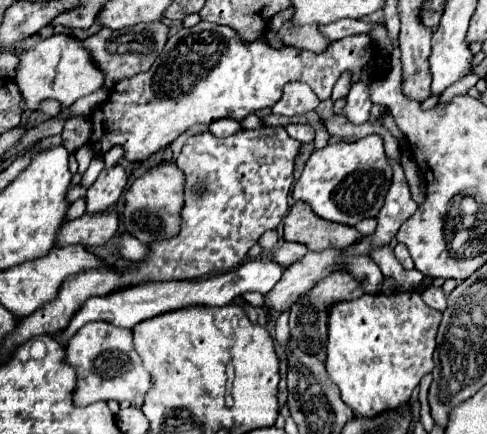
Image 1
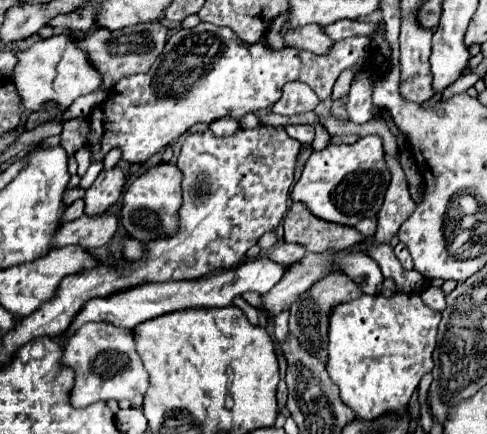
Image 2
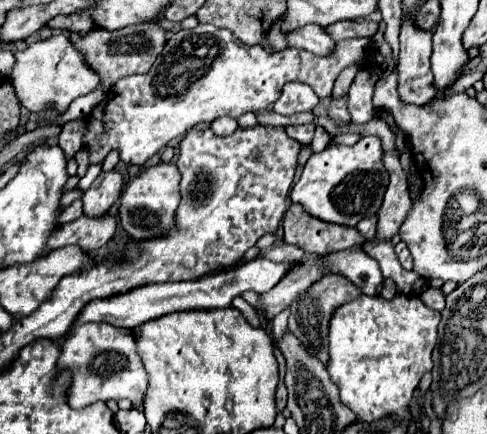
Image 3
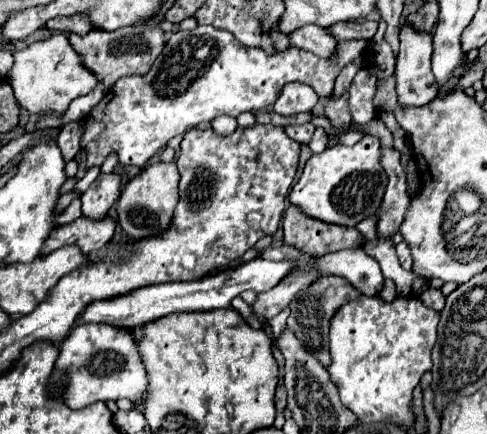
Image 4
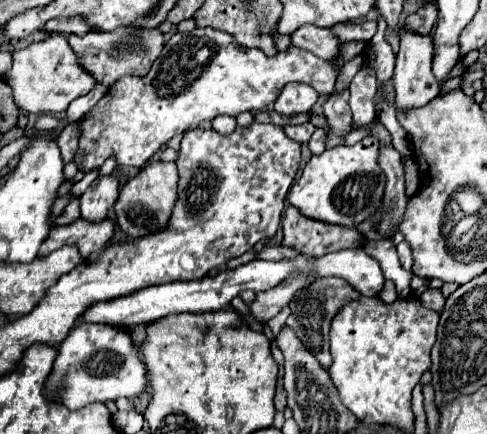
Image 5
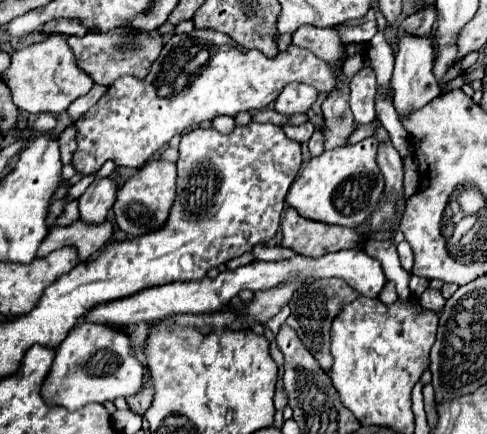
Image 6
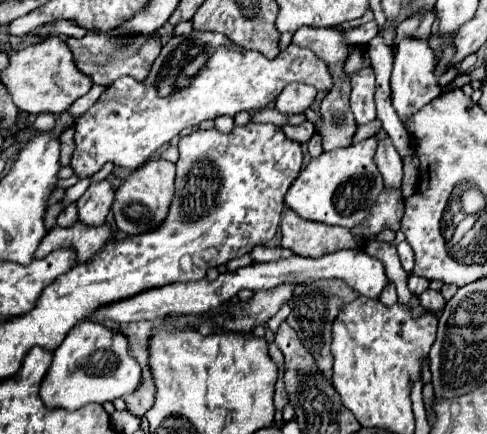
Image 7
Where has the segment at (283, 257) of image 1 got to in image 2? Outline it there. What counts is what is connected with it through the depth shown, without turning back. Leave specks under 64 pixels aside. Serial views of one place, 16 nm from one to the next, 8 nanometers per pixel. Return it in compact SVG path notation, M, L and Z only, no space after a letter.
M282 244L282 246L276 246L274 250L268 250L266 256L274 262L286 262L286 264L292 264L292 262L298 262L302 260L306 254L306 250L298 244Z

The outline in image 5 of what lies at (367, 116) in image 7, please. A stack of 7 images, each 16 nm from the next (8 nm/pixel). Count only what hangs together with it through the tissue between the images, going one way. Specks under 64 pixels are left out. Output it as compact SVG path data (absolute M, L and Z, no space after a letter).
M366 66L350 82L350 108L356 126L364 126L376 120L376 108L374 108L376 92L378 92L376 74L370 66Z

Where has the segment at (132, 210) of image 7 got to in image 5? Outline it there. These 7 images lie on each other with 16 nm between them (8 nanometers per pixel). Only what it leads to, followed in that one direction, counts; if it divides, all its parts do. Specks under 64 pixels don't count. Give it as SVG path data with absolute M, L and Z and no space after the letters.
M162 160L150 162L120 188L118 200L114 204L116 224L132 238L162 230L164 224L168 224L172 204L176 202L176 180L178 172L174 162L162 162Z

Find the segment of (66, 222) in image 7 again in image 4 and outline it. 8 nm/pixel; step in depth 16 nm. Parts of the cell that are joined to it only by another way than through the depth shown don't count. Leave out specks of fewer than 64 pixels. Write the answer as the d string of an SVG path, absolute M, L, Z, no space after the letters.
M72 200L70 206L56 218L56 224L68 224L68 222L74 222L76 218L80 218L80 200Z

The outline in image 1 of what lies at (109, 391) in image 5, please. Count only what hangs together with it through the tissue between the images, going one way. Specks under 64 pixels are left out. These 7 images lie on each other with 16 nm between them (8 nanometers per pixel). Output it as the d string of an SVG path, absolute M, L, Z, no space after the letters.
M88 322L66 342L64 350L66 364L76 372L76 388L72 392L72 402L76 406L88 406L98 400L128 400L132 408L142 408L142 400L152 382L134 350L132 330L108 322Z

